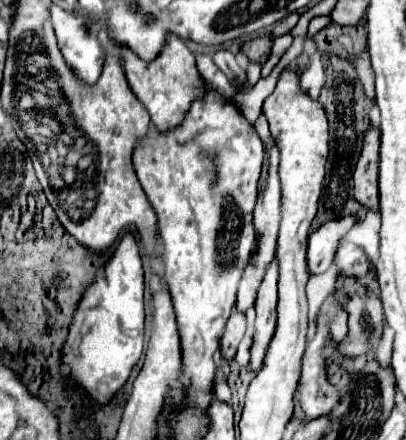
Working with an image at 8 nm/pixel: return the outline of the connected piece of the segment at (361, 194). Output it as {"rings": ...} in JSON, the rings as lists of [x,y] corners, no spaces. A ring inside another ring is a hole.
{"rings":[[[369,127],[365,141],[363,141],[363,151],[357,161],[355,173],[353,173],[353,193],[355,199],[363,205],[377,207],[379,205],[379,189],[377,189],[377,171],[379,171],[379,129]]]}

